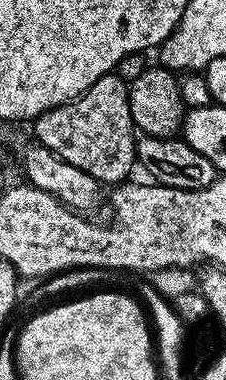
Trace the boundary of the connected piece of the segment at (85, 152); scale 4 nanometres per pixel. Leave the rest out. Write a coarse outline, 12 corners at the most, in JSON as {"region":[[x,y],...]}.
{"region":[[110,71],[33,119],[35,141],[103,185],[137,163],[129,83]]}

